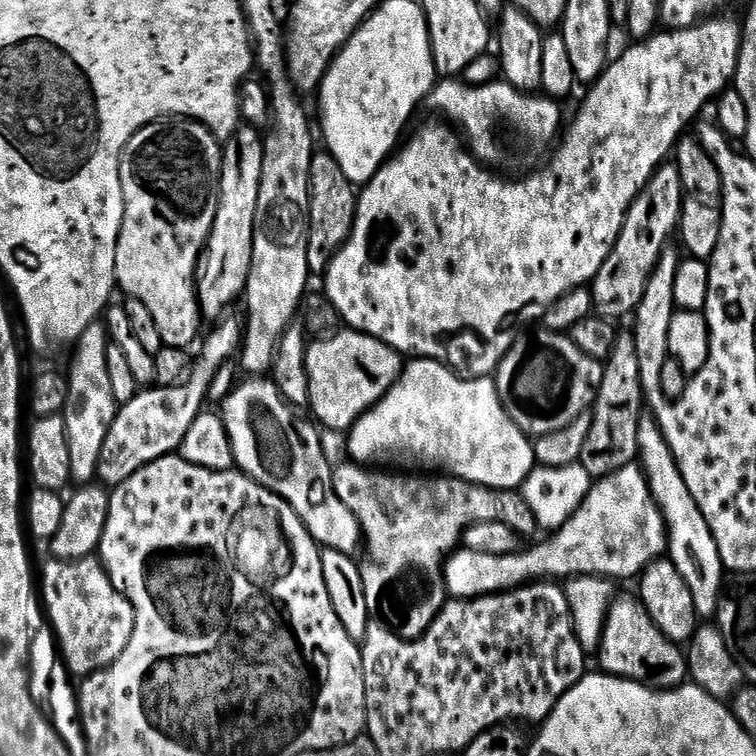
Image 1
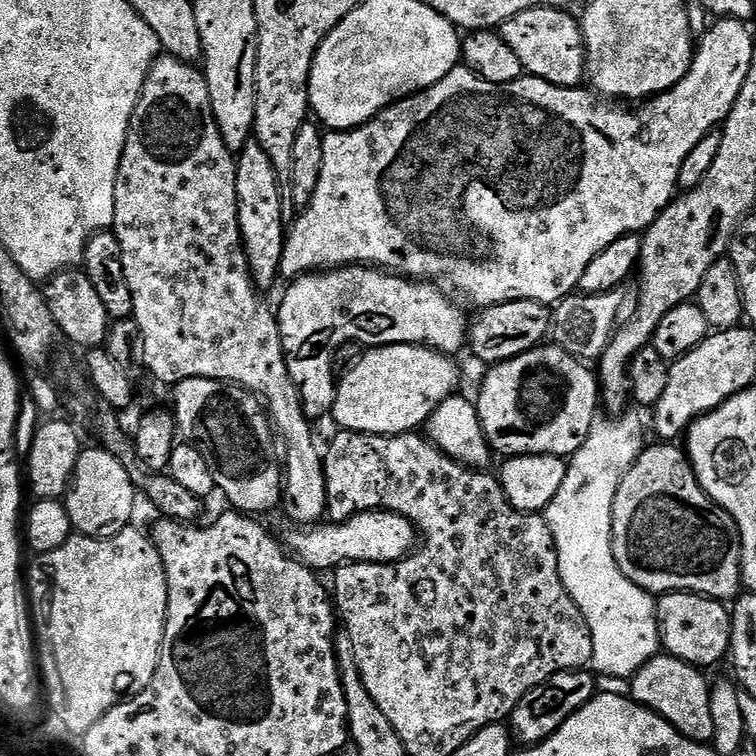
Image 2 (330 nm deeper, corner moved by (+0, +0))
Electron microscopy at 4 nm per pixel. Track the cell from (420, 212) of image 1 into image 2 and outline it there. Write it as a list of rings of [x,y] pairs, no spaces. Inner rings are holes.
[[[345,266],[309,272],[289,284],[292,285],[280,300],[276,321],[280,323],[280,337],[290,378],[298,386],[304,413],[310,418],[327,417],[331,413],[338,383],[338,377],[332,370],[332,360],[336,357],[336,351],[351,340],[357,340],[368,348],[385,348],[388,344],[419,344],[445,354],[465,351],[468,343],[470,320],[464,317],[465,309],[431,282],[410,280],[371,266]]]

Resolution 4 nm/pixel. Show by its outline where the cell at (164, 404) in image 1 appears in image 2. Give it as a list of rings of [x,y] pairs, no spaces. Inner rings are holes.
[[[249,142],[235,157],[235,161],[238,222],[246,258],[256,287],[267,290],[275,286],[276,280],[281,279],[280,263],[286,239],[286,222],[282,218],[282,198],[285,193],[274,170],[274,162],[270,162],[270,154],[266,154],[260,144]]]

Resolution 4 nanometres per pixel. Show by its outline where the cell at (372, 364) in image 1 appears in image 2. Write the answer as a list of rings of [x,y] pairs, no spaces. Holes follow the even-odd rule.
[[[388,344],[385,348],[368,348],[364,353],[362,362],[358,362],[358,366],[354,366],[354,370],[350,370],[350,374],[339,377],[336,385],[336,401],[330,413],[331,419],[336,419],[337,425],[335,427],[345,432],[363,432],[365,436],[402,436],[423,429],[434,414],[434,410],[438,410],[438,406],[442,406],[444,399],[459,389],[456,387],[460,384],[460,372],[452,360],[455,359],[451,355],[437,352],[434,348],[426,348],[419,344]]]

